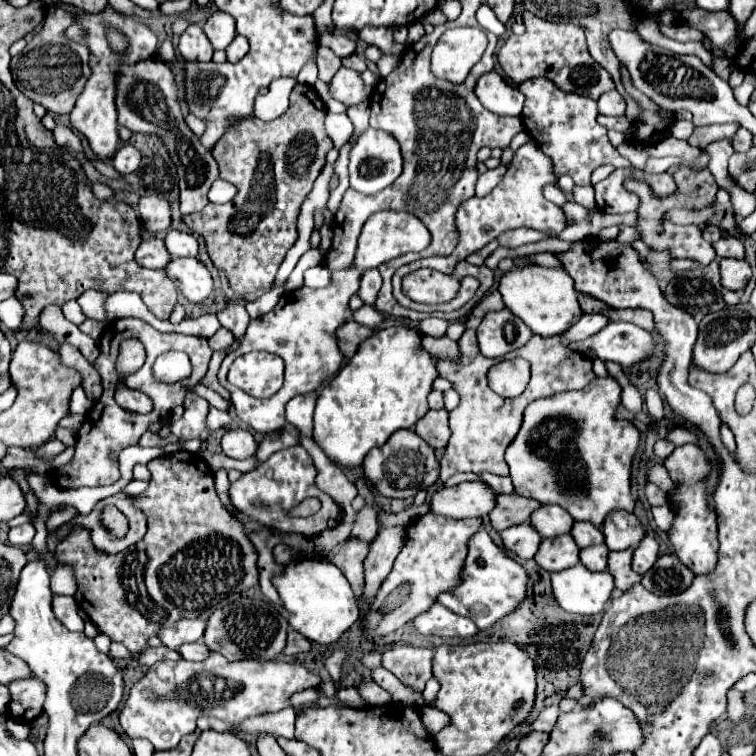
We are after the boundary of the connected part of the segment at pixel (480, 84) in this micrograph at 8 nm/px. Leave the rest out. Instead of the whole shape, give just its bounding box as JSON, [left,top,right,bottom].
[475,71,523,115]

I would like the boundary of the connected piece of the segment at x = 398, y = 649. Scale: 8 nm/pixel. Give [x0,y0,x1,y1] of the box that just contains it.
[381,645,433,691]

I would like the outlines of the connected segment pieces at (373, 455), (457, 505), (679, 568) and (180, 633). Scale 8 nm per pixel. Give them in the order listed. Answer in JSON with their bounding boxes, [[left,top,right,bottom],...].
[[363,429,439,499],[429,481,495,519],[641,555,693,595],[159,619,205,649]]

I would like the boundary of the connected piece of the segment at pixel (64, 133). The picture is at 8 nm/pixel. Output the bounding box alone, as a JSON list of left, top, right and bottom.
[53,125,82,152]

